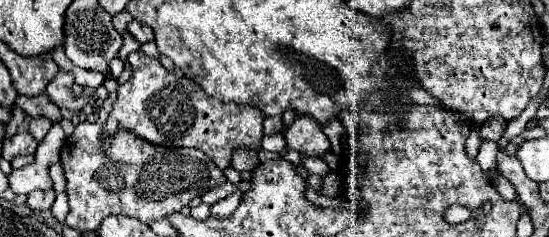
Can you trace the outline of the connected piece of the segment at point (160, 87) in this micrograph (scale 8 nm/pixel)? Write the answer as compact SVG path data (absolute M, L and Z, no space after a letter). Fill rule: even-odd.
M135 51L129 55L131 79L117 89L117 99L103 125L103 141L119 129L135 133L139 139L165 147L195 147L201 149L221 171L231 165L235 149L261 151L263 119L257 107L241 107L235 103L219 103L211 99L185 75L167 71L155 57Z

